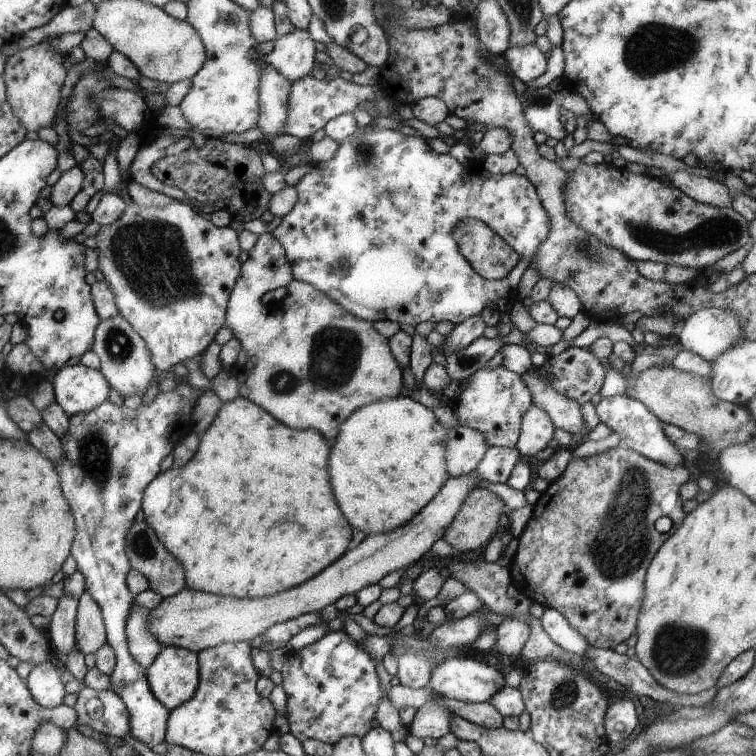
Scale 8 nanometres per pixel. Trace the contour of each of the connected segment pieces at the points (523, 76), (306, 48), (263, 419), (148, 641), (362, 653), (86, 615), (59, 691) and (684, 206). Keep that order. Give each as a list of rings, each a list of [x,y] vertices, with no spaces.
[[[536,43],[526,46],[514,46],[503,53],[510,71],[525,84],[529,84],[546,70],[546,56],[538,50]]]
[[[295,27],[290,34],[276,38],[274,49],[263,60],[293,83],[313,70],[317,50],[314,46],[307,30]]]
[[[238,396],[232,402],[225,402],[210,427],[200,436],[199,447],[192,459],[180,468],[162,471],[159,476],[146,488],[143,494],[143,512],[146,524],[149,524],[156,532],[158,540],[164,544],[164,548],[180,560],[186,576],[186,587],[206,593],[232,596],[234,598],[260,598],[262,596],[272,596],[282,590],[290,590],[295,586],[302,585],[308,579],[322,573],[327,566],[339,560],[348,550],[350,538],[352,538],[352,528],[344,514],[340,512],[332,490],[328,482],[328,462],[330,448],[326,440],[320,436],[317,430],[292,430],[270,414],[263,407],[250,402],[247,398]]]
[[[134,604],[127,621],[127,639],[130,643],[130,651],[135,661],[139,662],[145,669],[154,662],[164,647],[158,642],[156,636],[152,636],[152,632],[146,626],[148,612],[150,609]]]
[[[330,630],[320,640],[291,652],[281,668],[289,732],[301,743],[315,738],[333,745],[347,736],[366,737],[384,696],[374,665],[368,652],[344,630]]]
[[[84,591],[79,598],[76,620],[76,644],[82,653],[95,653],[107,643],[102,610],[92,594]]]
[[[50,661],[32,668],[25,682],[40,706],[56,708],[63,703],[67,692],[60,675],[61,670],[54,667]]]
[[[607,159],[589,166],[583,161],[570,172],[567,210],[571,218],[588,234],[606,246],[622,250],[635,262],[652,261],[694,268],[700,273],[730,252],[753,242],[751,224],[739,211],[704,204],[668,186],[645,172],[636,174],[626,167],[615,167]]]

